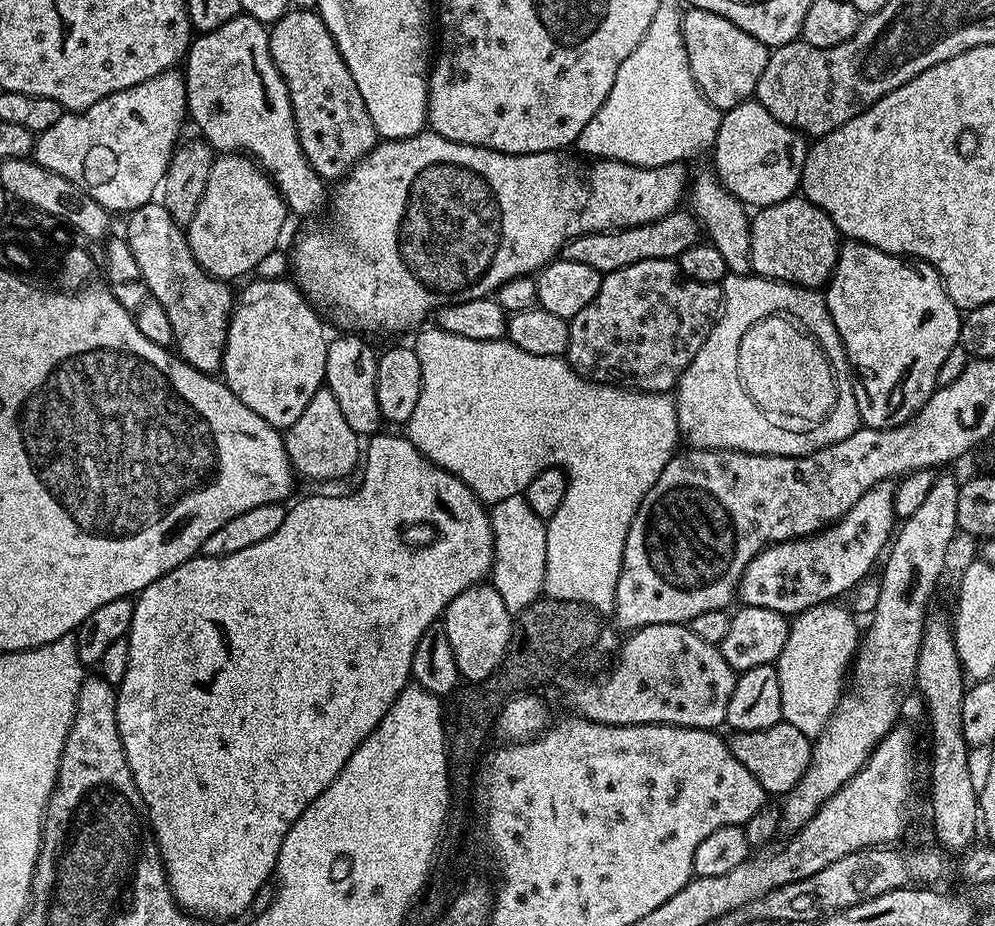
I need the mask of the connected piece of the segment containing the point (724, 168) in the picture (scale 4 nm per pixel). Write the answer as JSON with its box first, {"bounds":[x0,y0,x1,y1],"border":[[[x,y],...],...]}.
{"bounds":[710,98,809,210],"border":[[[749,98],[721,115],[716,141],[710,149],[710,157],[712,156],[713,162],[716,163],[714,175],[721,186],[737,196],[746,206],[759,210],[797,195],[809,147],[809,141],[803,132],[778,122],[778,118],[774,118],[774,114],[770,114],[770,110],[766,110],[766,106],[762,106],[759,100]]]}

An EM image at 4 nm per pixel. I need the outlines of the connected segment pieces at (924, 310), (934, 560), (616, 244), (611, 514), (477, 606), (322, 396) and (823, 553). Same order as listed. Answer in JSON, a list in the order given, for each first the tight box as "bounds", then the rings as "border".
[{"bounds":[823,239,962,428],"border":[[[845,239],[840,245],[840,253],[836,256],[836,265],[832,271],[832,277],[828,280],[826,287],[823,289],[824,304],[828,308],[830,318],[840,335],[840,346],[842,349],[843,359],[848,361],[848,367],[851,375],[856,375],[856,381],[851,381],[852,396],[856,399],[855,415],[860,417],[860,423],[866,428],[897,428],[902,426],[910,418],[922,410],[922,406],[929,400],[938,387],[938,369],[942,367],[942,362],[950,354],[950,350],[958,347],[960,342],[960,322],[962,319],[961,309],[954,306],[942,278],[931,266],[922,260],[914,260],[894,254],[886,254],[869,244],[863,244],[857,240]]]},{"bounds":[782,474,961,830],"border":[[[952,474],[937,475],[934,486],[930,486],[926,498],[922,501],[922,506],[915,514],[910,514],[895,533],[890,547],[882,560],[884,573],[879,573],[881,584],[881,594],[878,597],[877,608],[874,609],[868,621],[868,633],[863,633],[858,644],[858,651],[854,656],[854,665],[850,672],[850,687],[841,695],[839,704],[836,705],[836,713],[826,722],[826,726],[815,737],[812,745],[812,757],[810,766],[806,774],[794,785],[783,797],[782,803],[782,824],[785,829],[795,830],[800,828],[810,818],[814,818],[816,811],[822,807],[828,799],[870,758],[870,754],[878,746],[882,738],[890,729],[895,728],[900,716],[900,687],[903,684],[911,685],[916,675],[916,663],[918,654],[922,646],[922,634],[924,633],[924,619],[928,616],[930,605],[928,602],[932,596],[932,591],[936,588],[936,583],[940,580],[940,575],[944,572],[944,563],[948,560],[948,547],[952,544],[952,539],[958,536],[956,523],[958,522],[958,490],[961,483]]]},{"bounds":[562,210,702,274],"border":[[[677,210],[649,224],[582,234],[564,243],[562,256],[570,262],[582,262],[582,266],[590,266],[590,270],[598,270],[603,274],[622,270],[622,266],[634,266],[634,262],[642,262],[650,258],[676,260],[682,254],[682,250],[690,250],[690,246],[698,243],[701,236],[702,229],[691,211]]]},{"bounds":[406,326,682,614],"border":[[[428,326],[415,333],[414,347],[418,354],[418,362],[422,362],[422,390],[418,394],[418,406],[414,406],[414,414],[410,414],[406,425],[406,435],[422,455],[430,462],[446,470],[455,479],[466,482],[482,502],[487,501],[488,488],[504,488],[500,490],[527,490],[530,482],[542,474],[547,468],[563,468],[568,476],[566,498],[562,498],[562,506],[548,521],[546,530],[546,578],[543,595],[549,600],[565,600],[588,604],[601,614],[611,613],[616,606],[618,590],[618,574],[622,570],[622,554],[626,546],[626,534],[630,534],[630,522],[634,522],[634,514],[638,514],[638,506],[642,506],[642,498],[658,482],[658,474],[666,470],[666,466],[678,451],[682,437],[678,426],[675,395],[667,392],[637,392],[635,388],[621,388],[614,384],[599,384],[579,376],[568,365],[567,359],[542,354],[526,354],[518,346],[514,346],[506,338],[499,340],[475,340],[462,338],[462,334],[450,334],[435,326]]]},{"bounds":[442,582,514,682],"border":[[[481,582],[472,584],[466,590],[462,590],[462,594],[458,594],[458,598],[449,602],[447,608],[444,609],[442,623],[446,630],[446,638],[450,638],[450,650],[454,650],[454,662],[458,662],[461,677],[465,681],[475,682],[486,680],[488,675],[502,662],[512,637],[514,616],[513,613],[506,610],[498,590],[493,588],[491,583]]]},{"bounds":[283,386,362,480],"border":[[[322,386],[310,398],[306,410],[283,433],[288,461],[292,463],[293,473],[308,480],[340,480],[352,471],[357,471],[362,460],[362,440],[346,423],[346,417],[338,407],[334,394],[327,386]]]},{"bounds":[738,480,898,618],"border":[[[892,480],[878,482],[873,488],[866,490],[866,494],[862,494],[862,498],[858,498],[858,502],[850,506],[850,510],[846,510],[844,517],[828,525],[824,531],[817,532],[814,536],[784,540],[781,544],[769,544],[746,566],[738,589],[739,603],[750,608],[762,606],[791,618],[810,606],[839,601],[843,592],[844,595],[851,593],[855,585],[873,571],[871,568],[875,564],[877,567],[882,553],[893,539],[894,529],[898,524],[894,514],[895,489],[896,485]]]}]

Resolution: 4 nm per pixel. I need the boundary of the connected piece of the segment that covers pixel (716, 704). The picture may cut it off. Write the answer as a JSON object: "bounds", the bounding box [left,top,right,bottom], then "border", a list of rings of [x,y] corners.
{"bounds":[572,624,738,729],"border":[[[651,624],[645,628],[635,629],[632,636],[620,648],[620,657],[609,672],[588,680],[572,700],[576,703],[575,711],[579,715],[599,724],[630,726],[631,724],[674,724],[677,728],[719,729],[726,721],[726,710],[730,694],[738,673],[722,658],[719,647],[705,642],[694,634],[688,624]]]}

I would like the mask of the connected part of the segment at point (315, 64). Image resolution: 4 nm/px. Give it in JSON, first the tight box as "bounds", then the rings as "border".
{"bounds":[268,8,378,181],"border":[[[292,8],[268,28],[268,45],[270,46],[270,58],[274,66],[278,66],[278,74],[282,74],[288,87],[290,106],[294,114],[302,154],[306,154],[308,165],[320,175],[321,180],[339,181],[347,176],[349,170],[363,156],[368,155],[376,147],[378,137],[374,122],[370,122],[370,110],[366,110],[366,102],[362,102],[362,94],[358,94],[358,86],[354,86],[354,78],[326,22],[320,17],[320,13],[313,9]]]}

